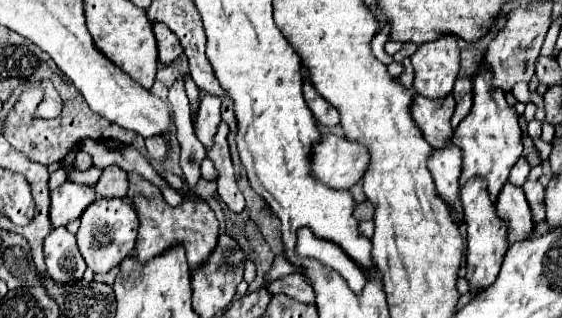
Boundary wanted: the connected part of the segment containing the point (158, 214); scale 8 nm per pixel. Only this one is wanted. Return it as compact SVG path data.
M136 195L132 203L134 203L138 219L140 219L138 241L136 241L136 255L138 255L140 263L148 263L150 259L162 255L164 251L180 245L186 249L190 271L196 271L212 255L212 251L218 243L220 223L218 223L214 211L208 207L208 203L194 197L194 199L184 199L184 203L178 207L170 207L166 201L146 199L142 195Z

